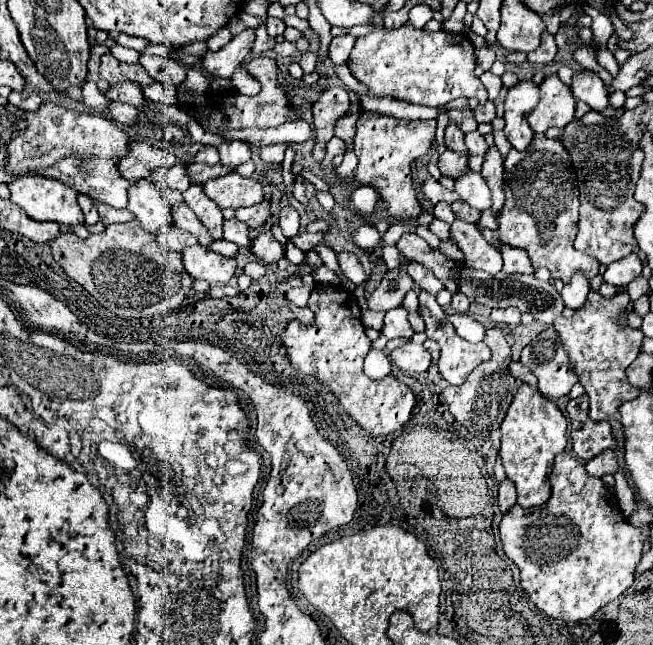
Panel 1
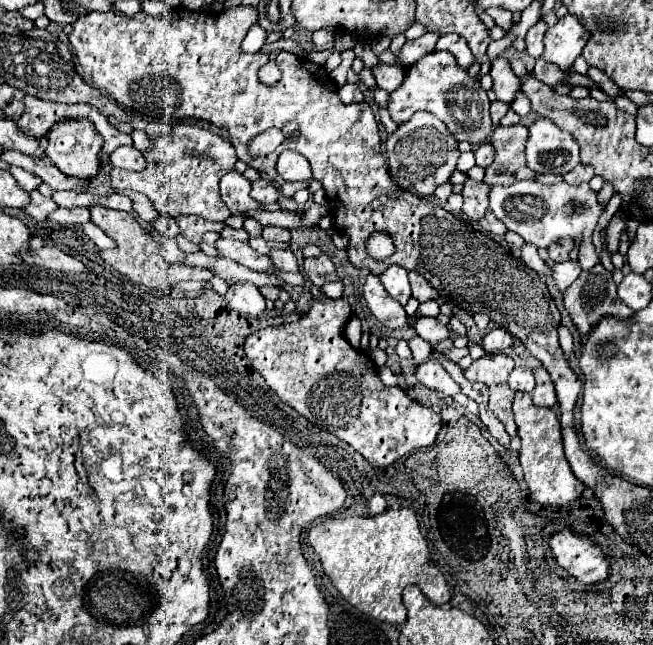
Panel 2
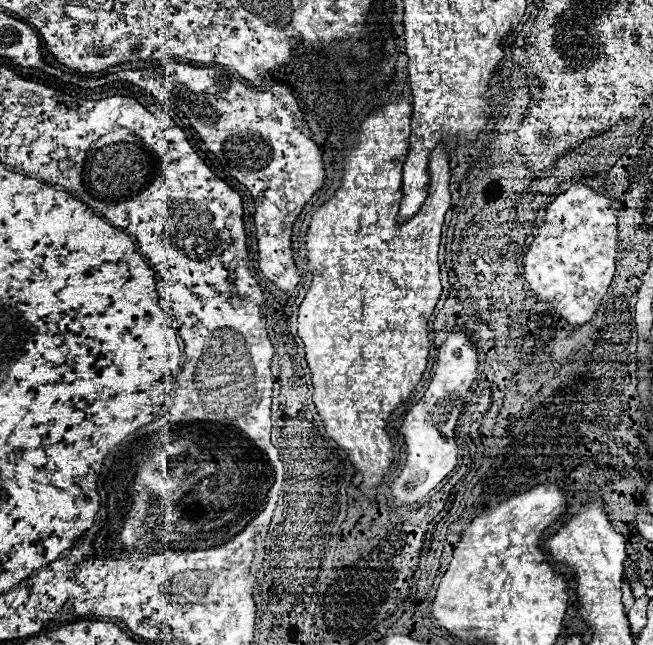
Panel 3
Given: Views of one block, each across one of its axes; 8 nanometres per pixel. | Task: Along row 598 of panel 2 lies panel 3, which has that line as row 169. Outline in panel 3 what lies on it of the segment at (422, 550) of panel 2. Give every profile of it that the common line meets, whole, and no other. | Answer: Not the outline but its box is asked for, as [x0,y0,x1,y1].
[298,84,450,502]

